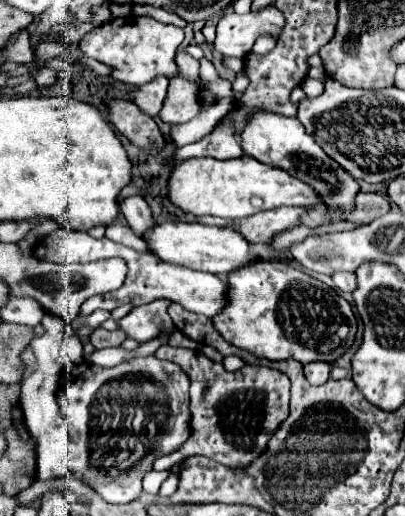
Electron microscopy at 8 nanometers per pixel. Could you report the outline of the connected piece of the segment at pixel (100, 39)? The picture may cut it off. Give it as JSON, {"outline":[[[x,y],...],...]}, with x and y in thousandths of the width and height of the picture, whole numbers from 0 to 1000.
{"outline":[[[289,33],[254,48],[225,56],[205,76],[195,95],[205,107],[249,118],[274,130],[274,153],[319,165],[353,165],[402,145],[427,153],[442,145],[442,130],[432,122],[437,91],[454,78],[454,62],[430,48],[407,48],[383,41],[378,33]]]}

